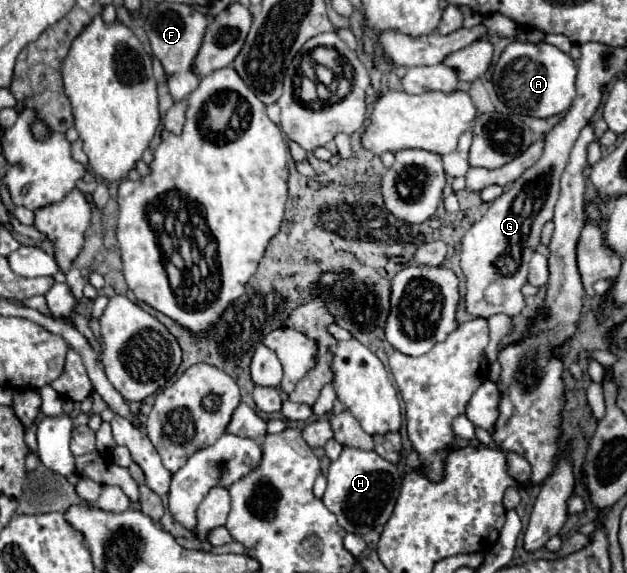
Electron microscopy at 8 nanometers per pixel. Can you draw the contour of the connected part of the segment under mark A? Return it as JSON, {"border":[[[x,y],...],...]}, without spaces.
{"border":[[[515,40],[503,50],[499,62],[493,66],[493,82],[499,100],[513,112],[535,118],[549,118],[569,110],[575,98],[575,76],[577,64],[573,58],[547,42],[529,44]]]}

